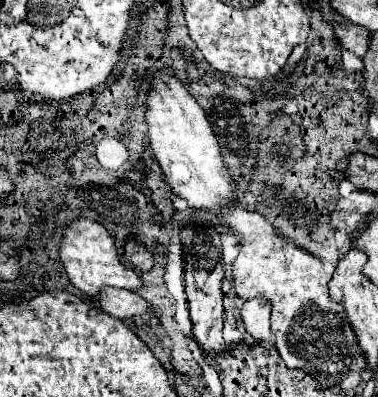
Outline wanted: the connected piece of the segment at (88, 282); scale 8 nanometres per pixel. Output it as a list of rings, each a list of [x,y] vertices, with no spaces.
[[[79,218],[71,222],[61,242],[61,262],[65,264],[71,284],[77,286],[89,298],[97,298],[105,288],[125,288],[131,292],[137,292],[139,288],[143,288],[143,280],[139,278],[139,274],[133,268],[127,268],[125,264],[121,264],[121,256],[115,246],[115,240],[105,230],[105,226],[87,218]]]

